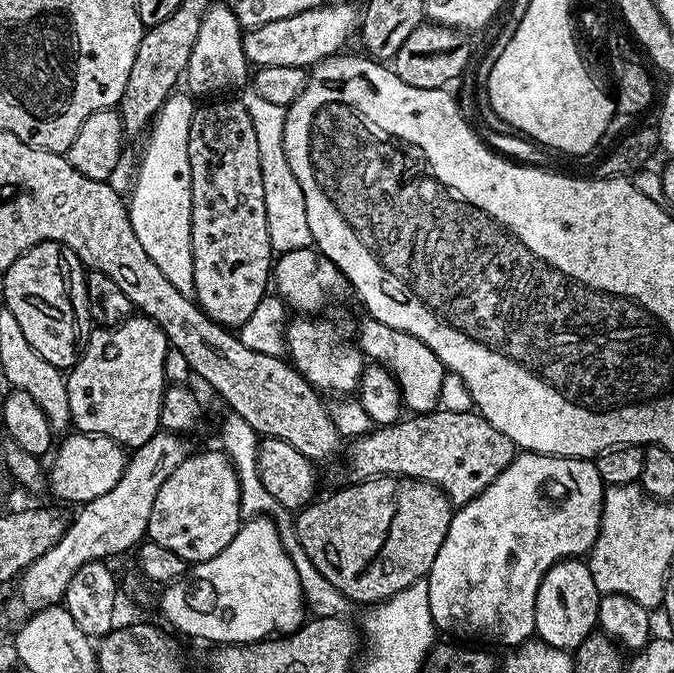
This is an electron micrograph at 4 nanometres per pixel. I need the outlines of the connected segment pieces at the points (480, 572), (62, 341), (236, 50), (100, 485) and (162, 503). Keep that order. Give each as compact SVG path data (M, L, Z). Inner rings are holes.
M521 451L517 453L515 459L508 464L506 470L502 474L498 474L498 478L494 478L494 482L490 482L490 486L486 486L486 490L482 490L482 494L478 494L478 498L459 505L453 511L452 521L446 533L445 541L439 547L437 558L434 559L434 564L430 566L426 577L428 593L430 594L430 614L433 622L436 623L437 629L441 633L457 632L460 636L477 636L478 639L485 640L485 642L480 641L485 645L501 644L504 650L518 648L528 640L533 639L536 636L538 586L542 582L546 570L550 570L550 566L554 566L560 560L580 558L591 552L600 529L605 487L602 478L598 478L598 470L591 459L579 456L542 455L540 452Z
M44 240L26 250L3 273L3 307L14 314L26 342L50 362L50 366L71 370L80 360L88 337L94 328L94 321L88 314L88 281L84 264L64 244Z
M214 2L206 10L206 18L202 20L202 30L198 30L194 50L190 50L186 73L186 91L189 96L212 98L217 94L231 93L228 92L231 88L243 89L249 83L250 65L244 53L244 32L236 16L239 16L237 9L231 8L226 2Z
M65 435L64 442L61 446L59 443L55 449L54 455L51 457L51 460L53 459L52 468L50 466L47 478L51 495L56 495L60 500L69 500L75 506L81 506L114 489L118 480L122 478L129 457L122 445L105 436L71 435Z
M223 451L190 454L162 482L158 498L154 498L154 510L150 510L150 526L147 539L174 550L178 558L192 564L200 564L218 555L238 534L240 514L240 483L234 466Z

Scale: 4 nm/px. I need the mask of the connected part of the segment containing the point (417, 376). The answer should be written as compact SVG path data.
M371 318L359 325L356 336L360 351L373 363L383 366L391 372L400 389L401 403L407 411L414 414L433 411L439 404L440 392L446 377L444 364L424 342L404 331L394 330L385 323Z

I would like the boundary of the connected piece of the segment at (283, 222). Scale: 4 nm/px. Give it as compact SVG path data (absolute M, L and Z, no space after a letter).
M255 90L243 93L242 102L250 122L254 122L254 135L258 137L258 162L262 162L262 194L266 198L266 226L270 229L270 246L273 253L311 249L310 221L306 218L306 198L302 198L302 186L286 162L284 149L284 127L286 126L286 109L262 98Z

